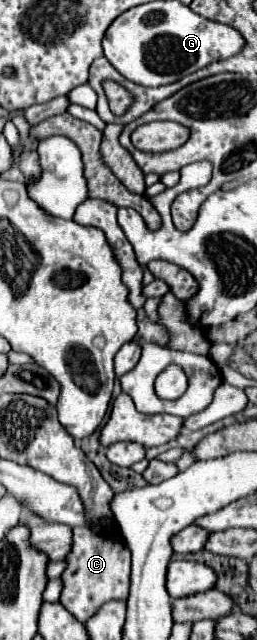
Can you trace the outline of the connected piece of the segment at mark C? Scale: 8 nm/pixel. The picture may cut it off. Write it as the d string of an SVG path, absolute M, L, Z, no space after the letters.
M73 528L75 548L67 556L67 572L63 572L63 596L61 604L77 616L77 620L87 622L105 602L127 600L129 592L129 568L131 552L125 550L125 542L115 532L95 532L93 528Z

